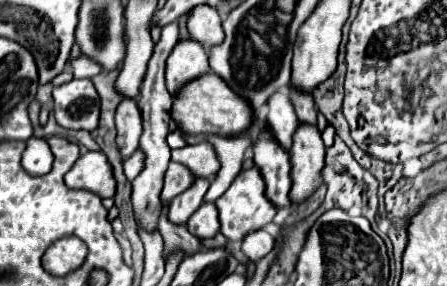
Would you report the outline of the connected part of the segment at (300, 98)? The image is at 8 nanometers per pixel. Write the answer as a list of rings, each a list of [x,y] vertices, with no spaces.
[[[286,88],[288,96],[296,108],[296,114],[300,118],[302,124],[312,124],[316,126],[316,106],[312,100],[312,94],[304,94],[304,92],[296,92],[292,88]]]

